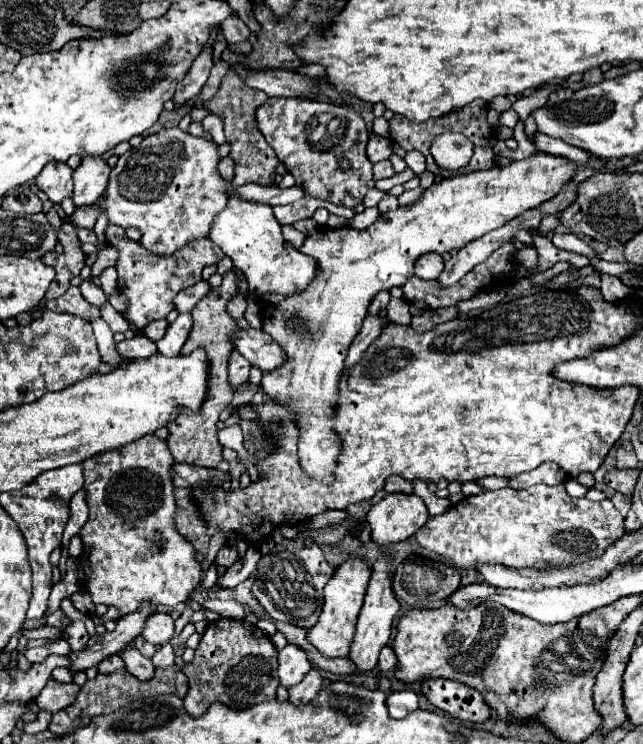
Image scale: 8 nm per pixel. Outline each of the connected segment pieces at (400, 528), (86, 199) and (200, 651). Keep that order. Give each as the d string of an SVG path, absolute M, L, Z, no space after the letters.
M386 494L368 512L372 542L378 546L402 542L428 520L428 510L416 494Z
M100 156L82 158L82 164L74 170L74 204L94 206L106 190L110 166Z
M218 618L210 622L200 638L194 660L182 668L188 678L188 692L184 696L188 714L200 716L214 702L232 710L246 710L254 704L274 700L276 686L280 684L276 678L276 654L278 650L270 636L246 620Z

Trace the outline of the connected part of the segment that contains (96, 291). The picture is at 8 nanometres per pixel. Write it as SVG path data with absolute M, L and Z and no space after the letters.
M84 280L84 282L80 284L80 294L82 294L90 304L94 304L94 306L102 306L102 304L106 302L106 296L104 296L102 288L98 288L92 280Z

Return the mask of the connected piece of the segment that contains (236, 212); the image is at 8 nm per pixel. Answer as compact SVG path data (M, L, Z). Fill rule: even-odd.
M232 186L226 188L228 204L216 214L208 238L222 248L222 252L246 274L248 288L252 294L294 294L308 286L312 276L316 276L318 266L314 266L314 258L300 254L290 242L282 238L280 224L272 214L272 206L260 202L248 202L238 196Z

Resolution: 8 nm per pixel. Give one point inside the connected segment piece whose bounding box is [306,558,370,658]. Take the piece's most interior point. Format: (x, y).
(332, 635)

